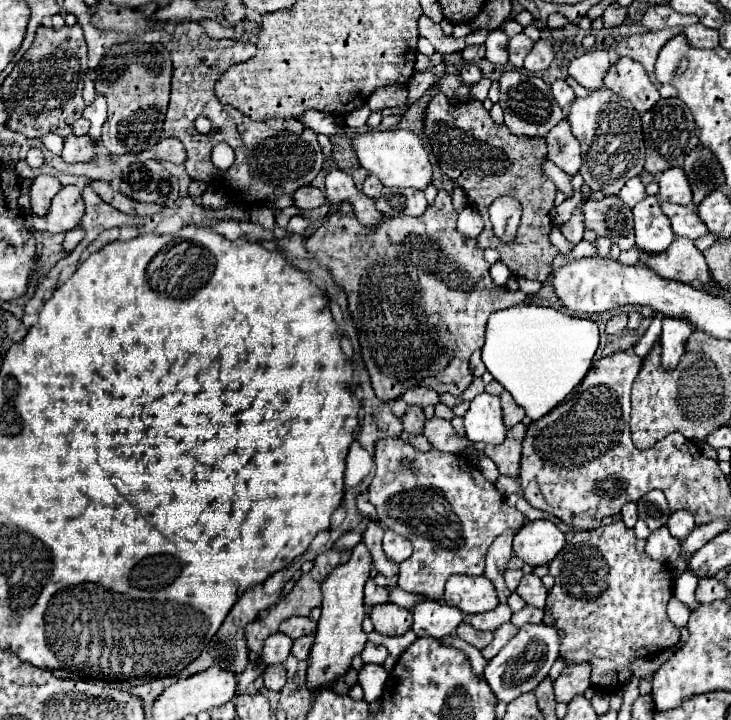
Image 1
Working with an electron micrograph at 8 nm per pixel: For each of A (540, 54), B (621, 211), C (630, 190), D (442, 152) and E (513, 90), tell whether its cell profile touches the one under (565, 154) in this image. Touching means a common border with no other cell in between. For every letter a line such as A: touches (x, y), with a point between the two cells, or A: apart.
A: apart
B: apart
C: apart
D: touches (546, 147)
E: touches (554, 125)

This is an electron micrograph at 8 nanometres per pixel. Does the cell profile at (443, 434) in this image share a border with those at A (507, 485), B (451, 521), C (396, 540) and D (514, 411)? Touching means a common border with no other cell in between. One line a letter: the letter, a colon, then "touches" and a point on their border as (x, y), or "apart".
A: apart
B: touches (447, 452)
C: apart
D: apart

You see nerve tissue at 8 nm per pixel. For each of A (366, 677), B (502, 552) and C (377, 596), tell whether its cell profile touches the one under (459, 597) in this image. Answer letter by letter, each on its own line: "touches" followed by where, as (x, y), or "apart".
A: apart
B: touches (493, 585)
C: apart

